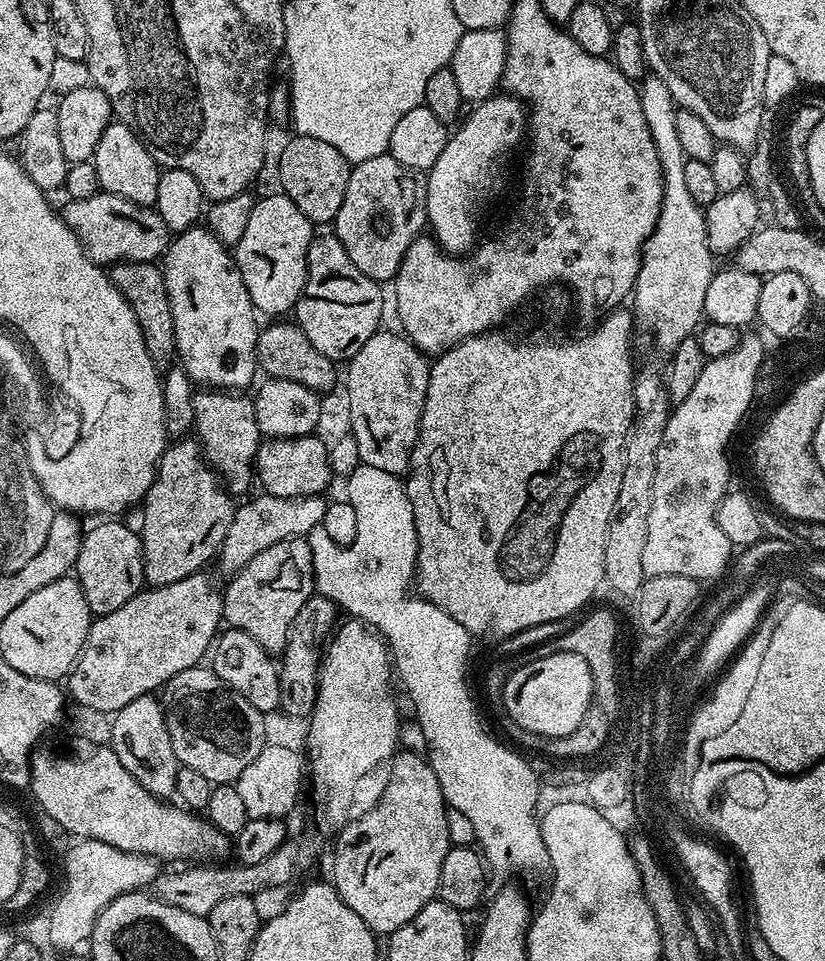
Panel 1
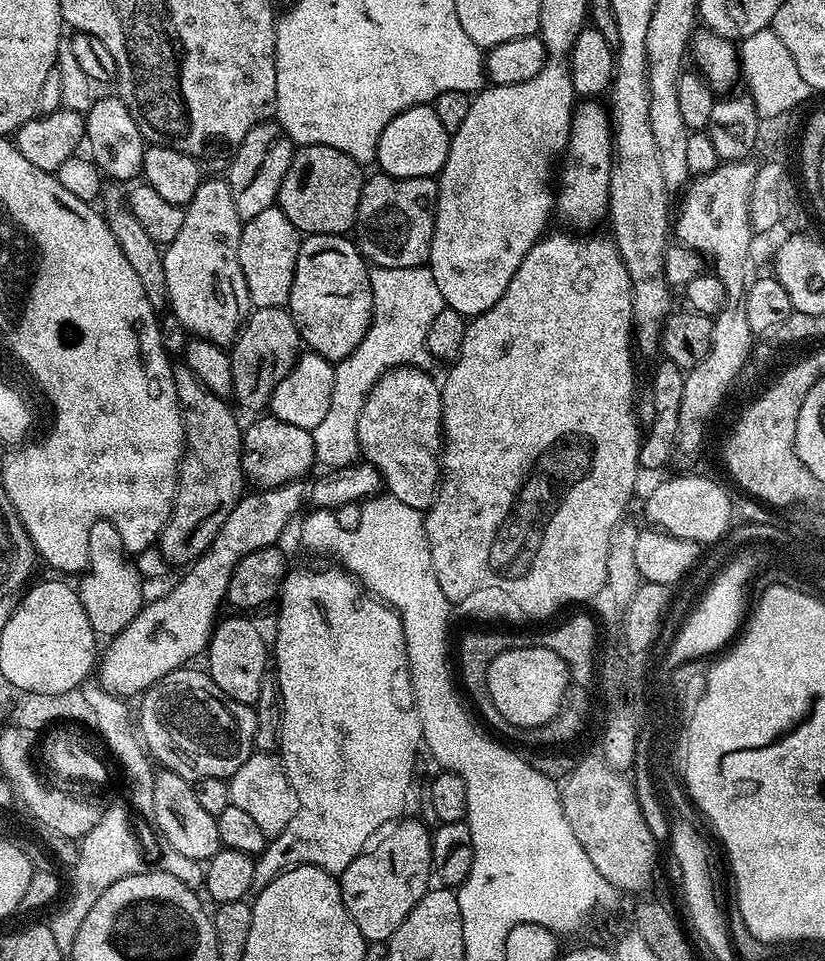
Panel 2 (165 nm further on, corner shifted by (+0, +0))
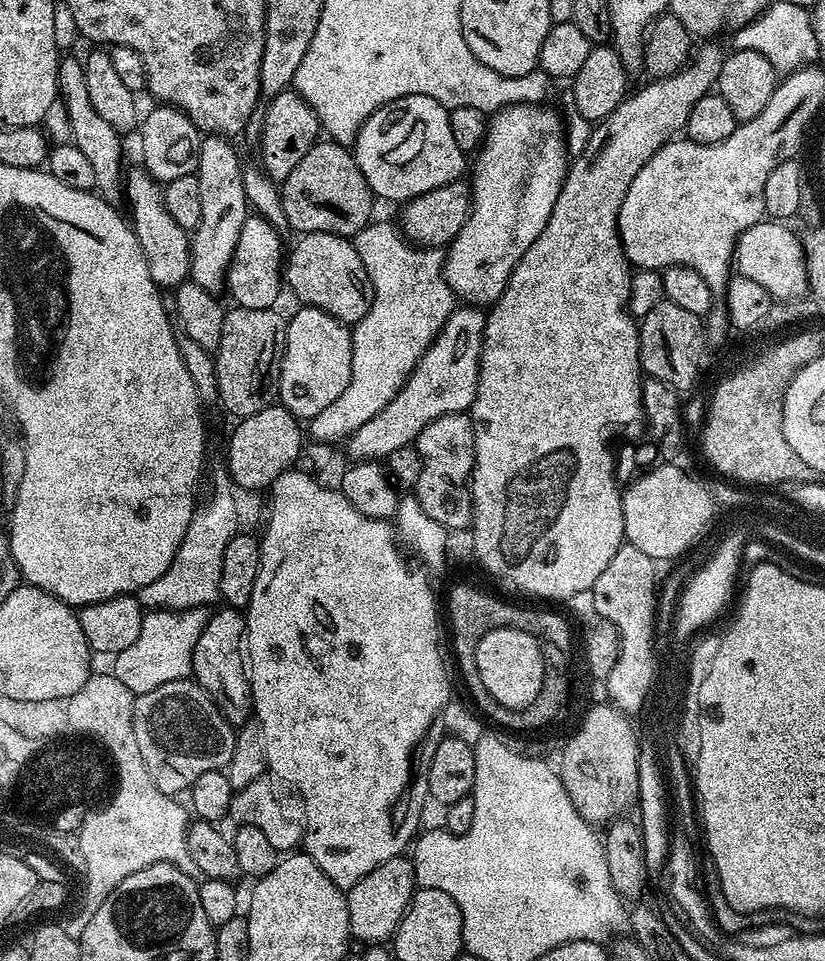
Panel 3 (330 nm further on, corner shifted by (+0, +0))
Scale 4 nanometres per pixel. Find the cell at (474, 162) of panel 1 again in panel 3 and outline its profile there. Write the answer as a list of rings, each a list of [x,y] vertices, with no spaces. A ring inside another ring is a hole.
[[[511,104],[491,113],[484,142],[475,153],[476,161],[470,164],[472,211],[468,213],[462,230],[458,230],[444,252],[444,276],[452,295],[465,305],[495,304],[504,293],[522,254],[534,246],[534,238],[538,238],[538,234],[546,230],[546,222],[550,222],[550,210],[554,210],[554,202],[558,202],[558,194],[568,173],[570,155],[564,145],[564,128],[560,125],[560,116],[548,107],[544,104]]]

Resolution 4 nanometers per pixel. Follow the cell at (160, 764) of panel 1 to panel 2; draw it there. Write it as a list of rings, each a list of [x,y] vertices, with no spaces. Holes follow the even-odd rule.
[[[167,770],[156,772],[154,786],[154,802],[152,803],[152,820],[160,827],[164,835],[164,844],[182,854],[189,862],[207,862],[222,848],[218,838],[218,822],[216,817],[206,814],[192,789],[193,781],[182,778]]]

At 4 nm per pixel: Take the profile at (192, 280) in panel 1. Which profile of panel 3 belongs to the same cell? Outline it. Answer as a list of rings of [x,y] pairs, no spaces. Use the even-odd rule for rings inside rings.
[[[205,135],[200,141],[200,161],[194,173],[198,178],[198,194],[202,197],[202,218],[190,236],[190,278],[198,286],[217,294],[225,291],[230,258],[234,254],[234,246],[238,246],[242,222],[246,222],[250,214],[244,190],[244,168],[232,144],[235,143],[227,136]]]

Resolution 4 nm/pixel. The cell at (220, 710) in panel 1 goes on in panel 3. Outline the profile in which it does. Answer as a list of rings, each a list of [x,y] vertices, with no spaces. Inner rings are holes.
[[[195,679],[166,682],[166,686],[158,686],[158,690],[150,690],[150,694],[135,697],[134,706],[134,738],[138,738],[138,750],[142,754],[142,762],[146,762],[146,770],[150,770],[150,778],[154,778],[154,786],[169,794],[187,793],[192,784],[206,770],[227,769],[230,754],[236,749],[237,729],[228,723],[228,719],[218,710],[218,706],[202,691]]]

